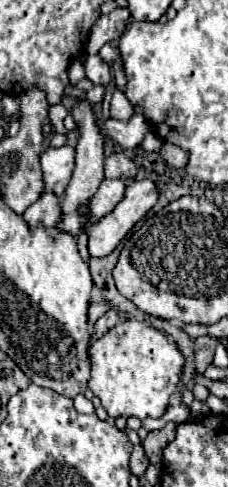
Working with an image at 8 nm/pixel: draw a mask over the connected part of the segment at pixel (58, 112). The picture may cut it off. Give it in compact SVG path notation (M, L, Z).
M55 104L55 106L49 106L49 120L51 124L55 126L55 132L59 134L69 134L63 126L63 118L67 116L67 110L61 106L61 104Z

